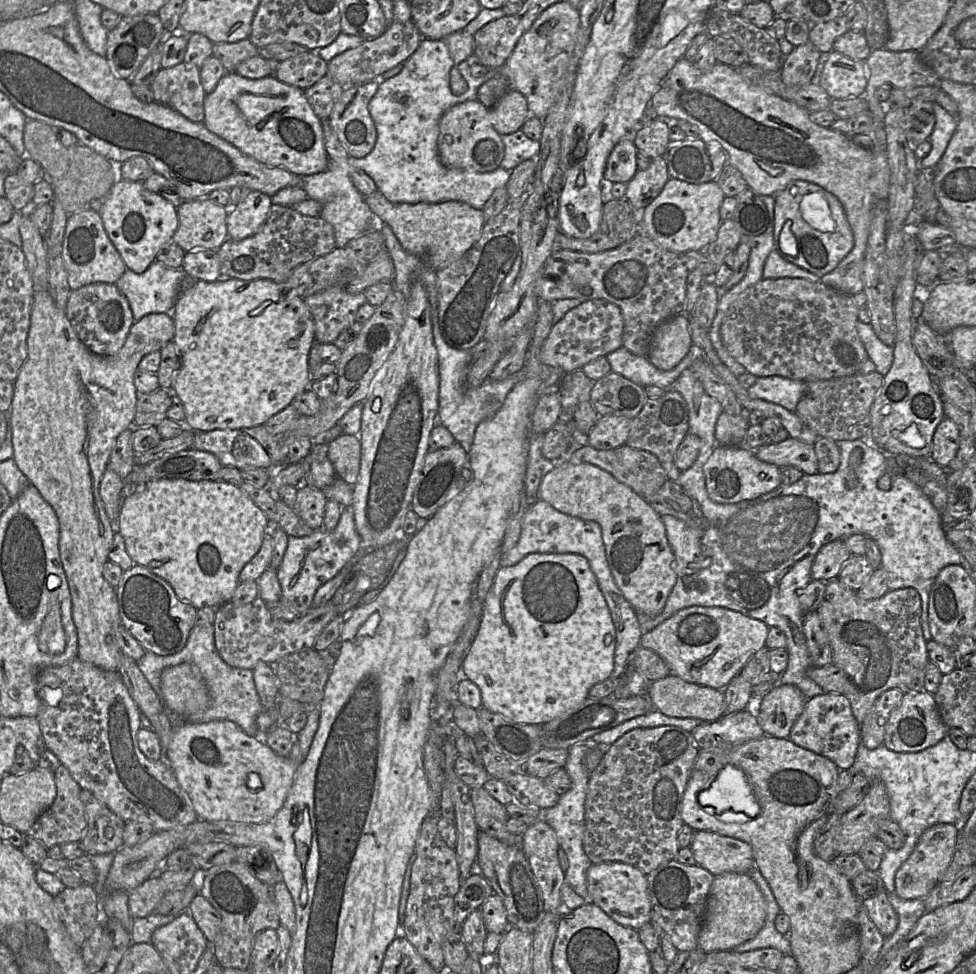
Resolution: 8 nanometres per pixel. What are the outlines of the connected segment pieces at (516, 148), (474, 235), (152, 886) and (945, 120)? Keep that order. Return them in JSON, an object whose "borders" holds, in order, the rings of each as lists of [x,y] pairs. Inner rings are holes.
{"borders":[[[[522,129],[501,136],[504,143],[504,157],[500,167],[512,171],[521,162],[536,158],[540,151],[540,141],[529,139]]],[[[380,192],[364,196],[364,200],[379,224],[388,225],[405,251],[417,256],[435,272],[462,257],[480,238],[486,217],[483,210],[475,209],[460,201],[441,203],[393,203]]],[[[158,875],[145,880],[128,894],[128,906],[132,918],[143,918],[152,914],[165,894]]],[[[932,101],[932,103],[936,116],[936,123],[934,130],[929,137],[929,140],[932,143],[932,149],[926,157],[919,160],[923,169],[936,167],[946,151],[958,124],[956,116],[950,114],[937,101]]]]}

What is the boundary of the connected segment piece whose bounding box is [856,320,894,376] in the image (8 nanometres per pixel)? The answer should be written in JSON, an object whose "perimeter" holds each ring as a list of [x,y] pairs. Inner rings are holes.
{"perimeter":[[[857,320],[856,329],[869,359],[874,363],[876,371],[885,376],[894,360],[894,347],[884,344],[875,334],[870,323]]]}

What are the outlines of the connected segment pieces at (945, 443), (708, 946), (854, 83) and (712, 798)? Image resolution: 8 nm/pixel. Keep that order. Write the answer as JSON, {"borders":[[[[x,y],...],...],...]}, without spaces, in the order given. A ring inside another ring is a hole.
{"borders":[[[[944,418],[936,427],[932,440],[930,456],[944,472],[949,471],[949,463],[956,456],[960,444],[957,425],[949,418]]],[[[723,873],[715,876],[698,935],[698,948],[705,953],[732,950],[757,935],[764,926],[766,914],[763,894],[749,874]]],[[[834,50],[822,54],[816,82],[832,99],[863,96],[868,84],[866,60],[854,60]]],[[[732,764],[725,765],[710,787],[701,791],[697,799],[702,808],[713,808],[714,816],[733,811],[753,819],[760,811],[745,774]]]]}

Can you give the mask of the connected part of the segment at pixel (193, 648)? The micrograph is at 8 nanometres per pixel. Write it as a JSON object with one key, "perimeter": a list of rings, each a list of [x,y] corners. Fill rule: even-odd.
{"perimeter":[[[213,623],[195,624],[189,633],[185,646],[179,652],[162,656],[145,651],[143,657],[137,661],[138,667],[160,698],[162,671],[167,667],[181,663],[190,663],[199,669],[209,692],[210,705],[206,710],[194,715],[175,717],[177,720],[191,723],[230,720],[241,727],[249,736],[266,742],[268,732],[260,731],[256,724],[256,718],[263,711],[263,707],[255,687],[253,670],[232,667],[222,659],[215,647]]]}

